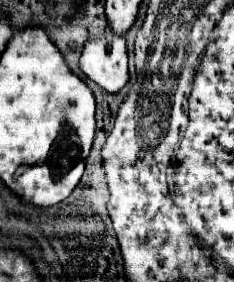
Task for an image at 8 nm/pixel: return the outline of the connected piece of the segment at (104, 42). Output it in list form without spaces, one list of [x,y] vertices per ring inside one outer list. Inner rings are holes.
[[[113,31],[89,35],[79,63],[83,73],[103,91],[119,93],[129,81],[125,35],[117,35]]]

